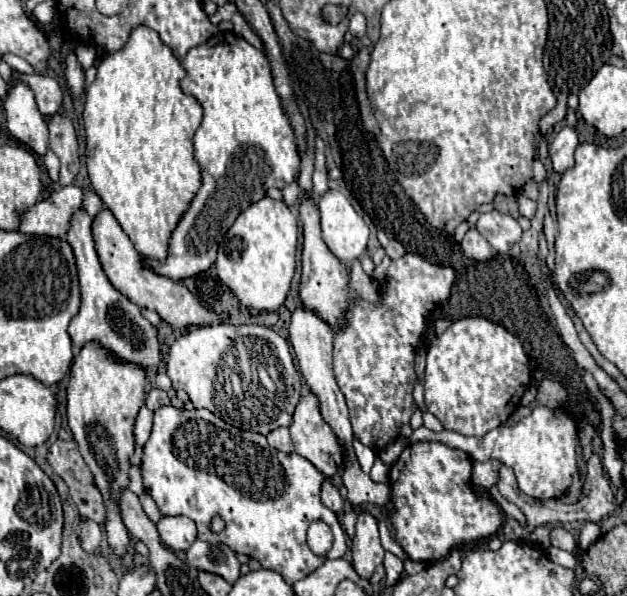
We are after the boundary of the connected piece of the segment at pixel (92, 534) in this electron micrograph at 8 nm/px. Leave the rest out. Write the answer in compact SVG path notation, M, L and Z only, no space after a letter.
M80 516L80 522L82 530L78 530L78 538L82 538L82 550L86 550L86 554L94 554L102 542L102 530L86 516Z

